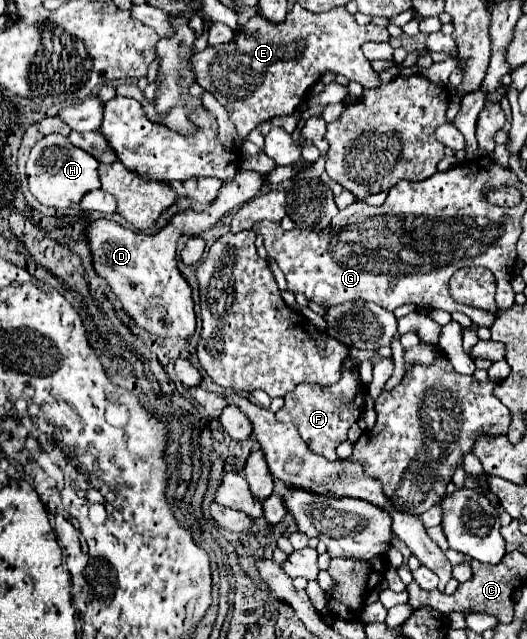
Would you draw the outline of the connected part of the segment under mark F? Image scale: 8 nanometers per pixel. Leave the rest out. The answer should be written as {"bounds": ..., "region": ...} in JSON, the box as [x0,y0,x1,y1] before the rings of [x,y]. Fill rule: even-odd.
{"bounds":[276,358,366,460],"region":[[[346,358],[342,364],[342,376],[332,386],[322,384],[298,384],[292,392],[284,396],[284,406],[276,412],[276,420],[280,422],[292,422],[300,436],[306,440],[310,450],[316,454],[322,454],[328,460],[336,460],[336,446],[346,440],[348,428],[352,422],[356,422],[364,410],[366,404],[366,386],[360,380],[360,374],[356,370],[356,362],[352,358]]]}

